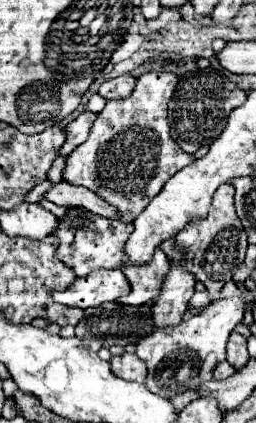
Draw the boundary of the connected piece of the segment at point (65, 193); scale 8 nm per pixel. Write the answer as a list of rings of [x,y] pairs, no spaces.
[[[60,181],[56,185],[52,185],[46,191],[46,199],[56,203],[56,205],[64,205],[64,207],[86,207],[88,211],[102,215],[106,219],[118,219],[118,209],[110,207],[102,197],[94,195],[94,191],[86,189],[86,187],[76,187],[70,185],[66,181]]]

